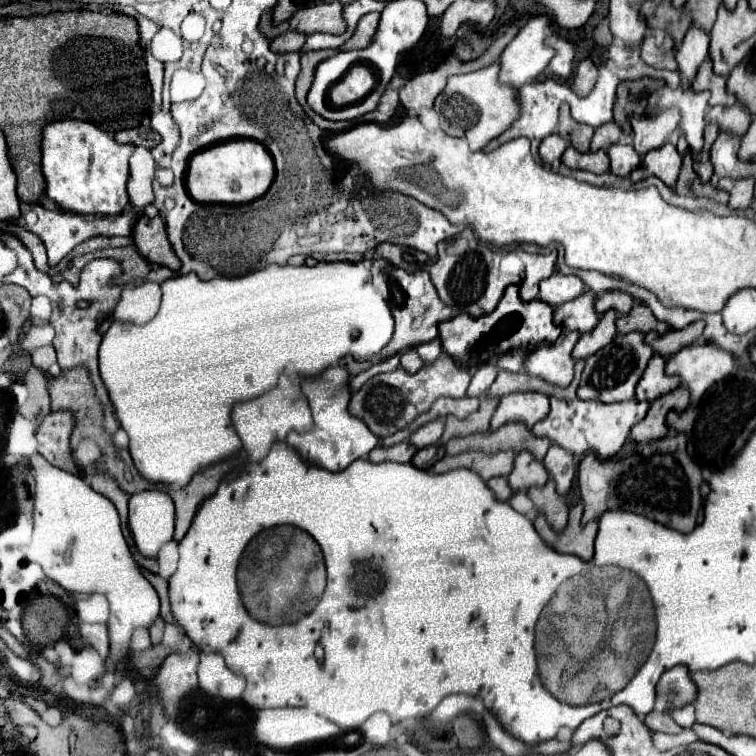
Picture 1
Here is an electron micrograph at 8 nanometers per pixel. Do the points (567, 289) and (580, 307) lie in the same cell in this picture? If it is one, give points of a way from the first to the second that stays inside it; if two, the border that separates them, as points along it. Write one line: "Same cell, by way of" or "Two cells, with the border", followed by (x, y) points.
Two cells, with the border (554, 309), (565, 302), (575, 300), (575, 298), (578, 298), (586, 291)

